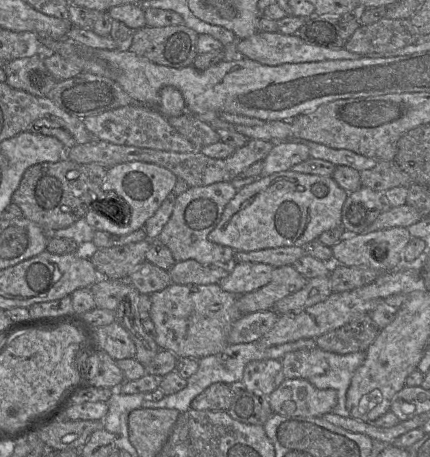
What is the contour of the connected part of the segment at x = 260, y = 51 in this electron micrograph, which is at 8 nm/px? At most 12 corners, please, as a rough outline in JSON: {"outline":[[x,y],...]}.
{"outline":[[256,32],[238,55],[268,66],[356,60],[345,48],[312,45],[296,35]]}

